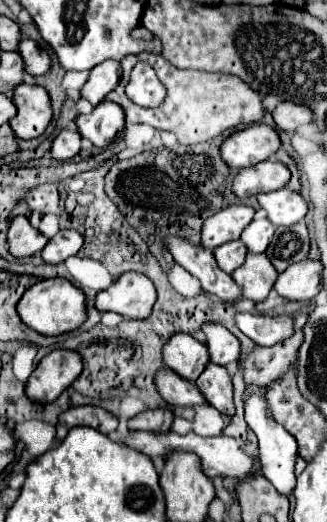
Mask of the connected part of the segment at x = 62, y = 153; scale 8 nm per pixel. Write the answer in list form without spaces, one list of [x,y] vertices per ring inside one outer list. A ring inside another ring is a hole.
[[[63,129],[55,137],[53,147],[51,147],[53,157],[55,159],[61,159],[61,161],[73,159],[79,151],[81,151],[81,137],[79,137],[79,131],[77,129]]]

